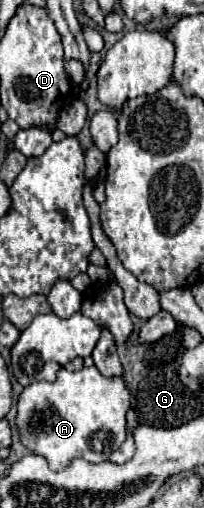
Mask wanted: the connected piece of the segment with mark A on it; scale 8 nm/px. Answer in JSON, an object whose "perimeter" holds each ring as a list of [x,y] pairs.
{"perimeter":[[[95,366],[77,372],[61,368],[57,372],[55,382],[35,382],[23,388],[17,402],[17,430],[21,442],[33,454],[43,456],[53,472],[63,470],[75,458],[83,458],[89,462],[103,462],[107,460],[109,452],[117,450],[123,444],[127,436],[125,414],[129,410],[129,398],[131,398],[129,390],[121,378],[107,378]]]}

